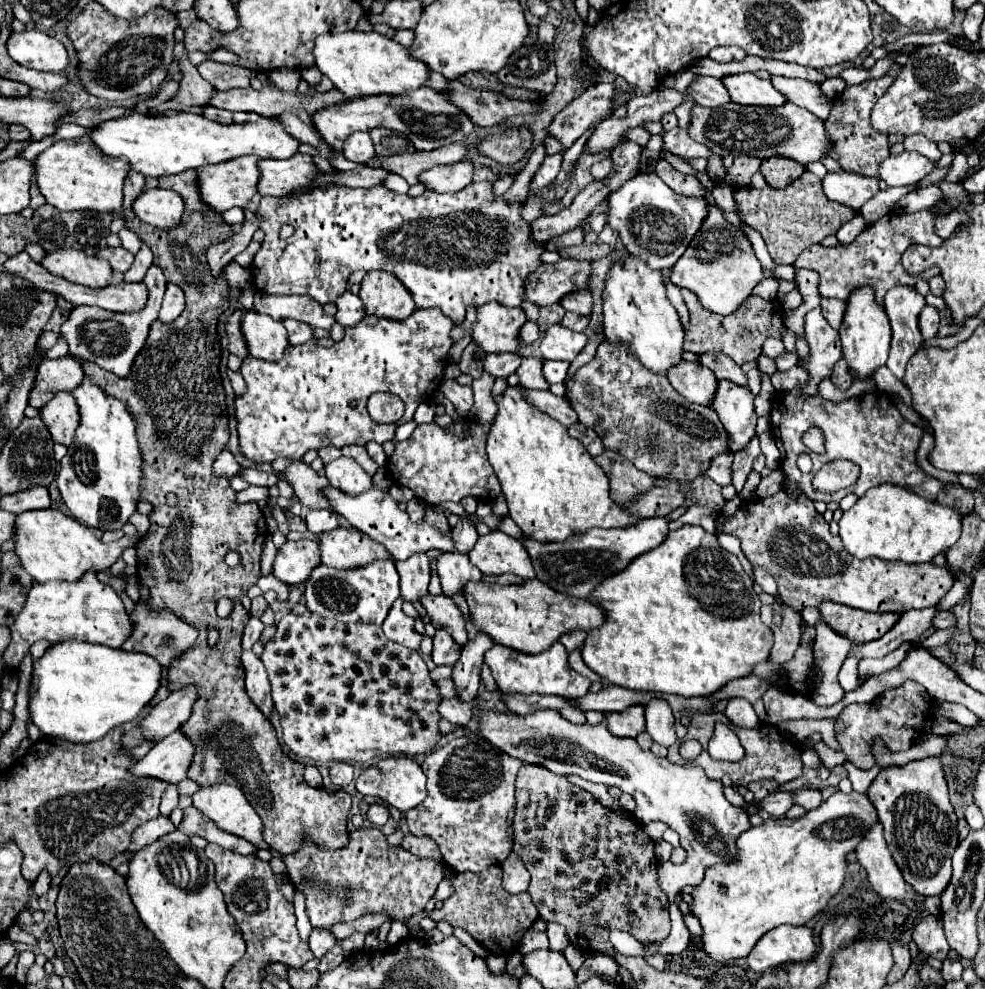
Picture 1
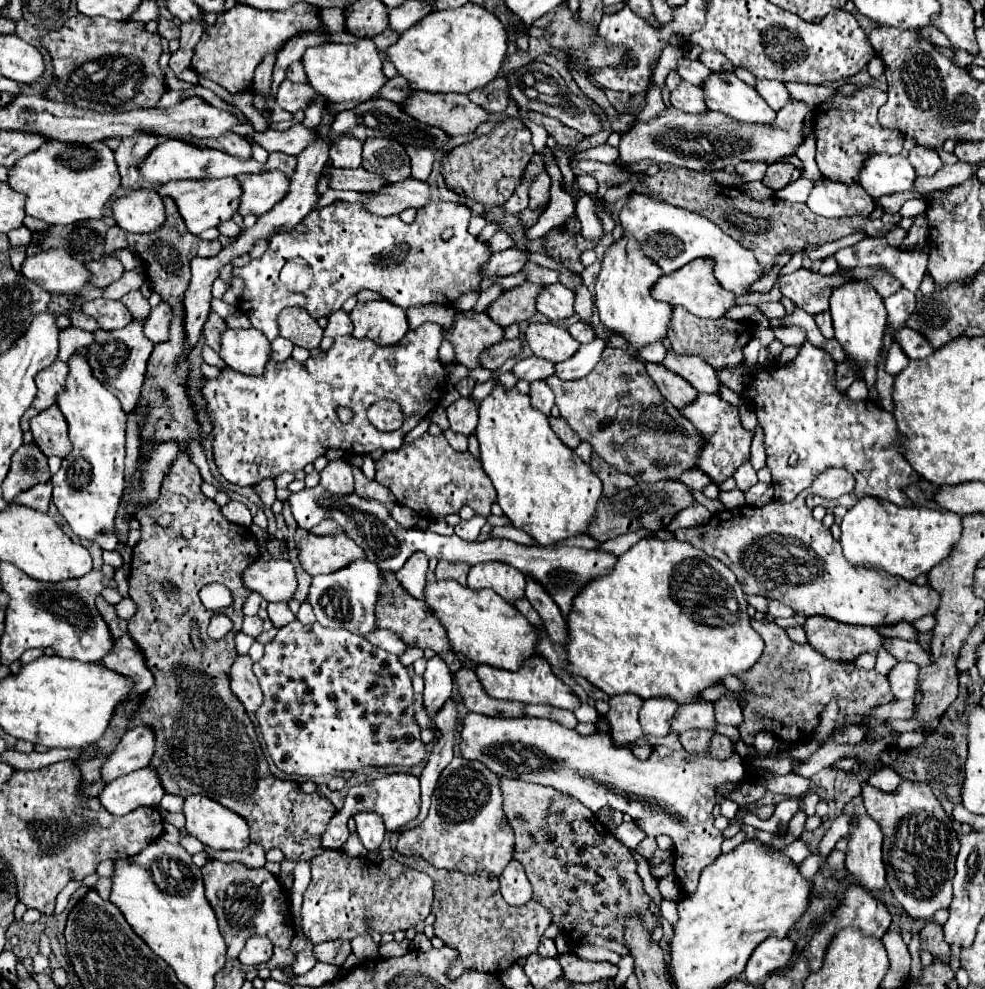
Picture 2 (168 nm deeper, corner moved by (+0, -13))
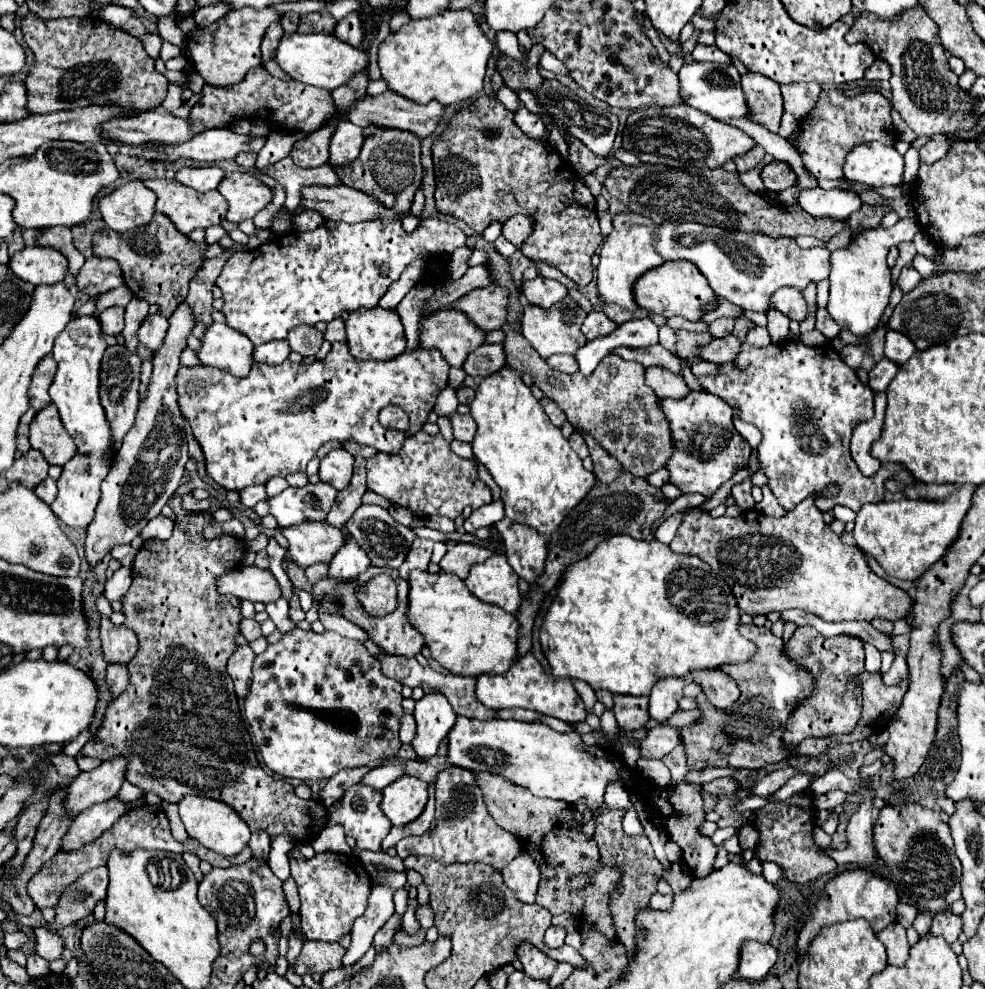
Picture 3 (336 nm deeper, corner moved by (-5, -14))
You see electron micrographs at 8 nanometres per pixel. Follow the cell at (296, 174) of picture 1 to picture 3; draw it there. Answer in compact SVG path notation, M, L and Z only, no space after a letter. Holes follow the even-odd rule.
M230 172L222 178L222 184L216 188L228 202L226 220L242 222L254 218L256 212L266 208L272 200L272 192L250 172Z

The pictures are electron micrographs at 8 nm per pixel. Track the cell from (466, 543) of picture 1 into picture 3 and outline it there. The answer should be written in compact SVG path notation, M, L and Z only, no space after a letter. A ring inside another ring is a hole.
M492 500L490 504L472 510L472 514L464 520L464 530L472 534L480 526L494 526L498 520L504 518L504 504L502 500Z

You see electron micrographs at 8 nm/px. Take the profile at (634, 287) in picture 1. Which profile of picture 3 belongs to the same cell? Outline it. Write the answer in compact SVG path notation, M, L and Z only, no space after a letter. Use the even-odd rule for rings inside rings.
M630 210L618 212L614 216L612 232L606 236L606 240L600 248L600 264L596 268L598 290L604 298L604 302L614 302L632 312L638 310L638 306L634 302L634 294L632 294L634 282L644 272L648 272L650 268L656 268L664 262L662 256L658 256L656 248L654 248L654 228L656 228L656 224L650 218L644 218Z

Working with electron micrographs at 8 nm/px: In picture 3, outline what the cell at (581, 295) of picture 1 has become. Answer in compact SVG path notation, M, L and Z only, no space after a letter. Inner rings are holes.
M538 276L534 280L524 280L520 292L530 304L536 304L542 308L550 308L552 304L566 298L566 286L562 286L556 280L542 278L542 276Z

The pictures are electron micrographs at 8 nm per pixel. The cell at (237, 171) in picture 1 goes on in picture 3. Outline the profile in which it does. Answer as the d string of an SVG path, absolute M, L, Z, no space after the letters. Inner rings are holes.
M154 178L154 180L144 180L144 184L156 194L156 212L168 216L172 224L182 232L188 234L194 228L208 228L220 224L220 220L226 216L226 200L218 190L210 192L196 192L176 180L164 180L164 178Z

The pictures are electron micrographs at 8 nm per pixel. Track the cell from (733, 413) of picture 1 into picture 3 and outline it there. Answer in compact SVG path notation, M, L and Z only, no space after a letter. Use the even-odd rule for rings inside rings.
M690 392L682 400L660 400L660 406L672 428L674 444L666 470L670 472L670 484L674 484L682 494L698 492L704 498L710 498L724 482L748 464L752 448L736 432L732 424L732 408L722 398L706 392Z

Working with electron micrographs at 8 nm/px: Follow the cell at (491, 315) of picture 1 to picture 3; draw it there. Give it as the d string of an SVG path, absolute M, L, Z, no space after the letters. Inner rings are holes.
M440 310L420 324L420 348L436 348L450 366L460 368L468 352L484 344L484 332L470 324L462 312Z

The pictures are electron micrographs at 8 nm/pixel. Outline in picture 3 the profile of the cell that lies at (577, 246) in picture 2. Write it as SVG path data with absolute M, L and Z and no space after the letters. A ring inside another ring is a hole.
M480 96L474 104L464 106L462 110L450 120L448 128L432 144L432 160L434 160L434 176L436 176L436 190L434 190L436 210L466 222L476 234L482 234L488 228L488 224L494 220L504 224L514 214L530 216L534 230L524 240L522 254L558 268L578 286L590 284L592 280L590 258L604 238L598 228L596 200L582 182L582 178L574 174L570 162L564 160L550 142L528 138L514 124L512 120L514 114L506 110L496 98ZM484 128L496 130L496 138L492 142L484 138L482 132Z

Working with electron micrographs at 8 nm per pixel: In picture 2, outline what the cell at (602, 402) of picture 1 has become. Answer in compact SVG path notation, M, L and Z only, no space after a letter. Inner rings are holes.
M605 347L599 363L589 375L575 381L561 381L551 375L545 381L553 389L561 417L571 425L571 429L583 441L589 441L599 457L603 457L617 471L631 475L637 483L657 483L665 479L675 481L683 473L697 467L697 455L701 453L701 447L705 447L705 437L677 411L677 407L665 403L663 395L657 391L657 385L647 375L645 361L631 357L623 349Z

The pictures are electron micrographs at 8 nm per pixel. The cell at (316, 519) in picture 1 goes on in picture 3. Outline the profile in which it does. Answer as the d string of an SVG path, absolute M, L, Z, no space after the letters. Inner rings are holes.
M356 456L354 474L352 474L348 488L344 488L336 494L334 508L326 516L326 522L330 526L342 528L346 524L346 520L350 520L354 510L362 504L362 496L366 492L366 468L364 466L366 466L366 460L362 456Z

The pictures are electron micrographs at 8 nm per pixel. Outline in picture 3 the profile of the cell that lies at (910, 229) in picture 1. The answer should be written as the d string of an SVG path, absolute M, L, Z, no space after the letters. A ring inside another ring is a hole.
M780 288L772 298L768 308L774 308L786 314L790 320L802 322L806 318L806 300L800 290L796 288Z

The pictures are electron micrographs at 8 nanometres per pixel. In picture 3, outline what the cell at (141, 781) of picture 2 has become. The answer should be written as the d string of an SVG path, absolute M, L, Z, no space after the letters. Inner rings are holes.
M112 798L108 802L94 804L94 806L86 808L84 812L80 812L72 820L68 832L62 838L60 852L74 852L76 848L90 844L92 840L96 840L102 832L106 832L126 812L128 812L126 804L120 802L118 798Z

